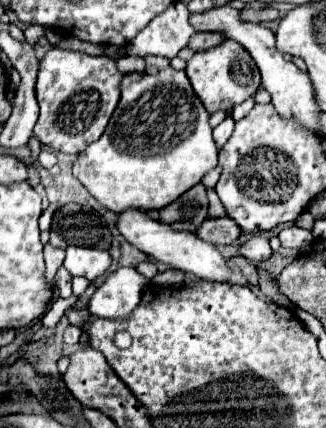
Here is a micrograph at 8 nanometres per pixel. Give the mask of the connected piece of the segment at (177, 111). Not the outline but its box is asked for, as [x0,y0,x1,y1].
[73,68,217,214]

